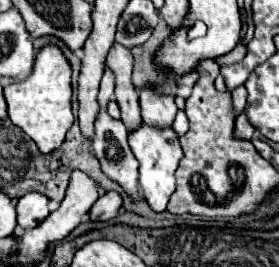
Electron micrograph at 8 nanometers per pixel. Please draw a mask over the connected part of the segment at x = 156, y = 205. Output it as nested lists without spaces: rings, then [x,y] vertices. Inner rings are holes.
[[[146,124],[140,126],[138,130],[134,130],[134,134],[130,134],[128,140],[130,140],[132,154],[136,156],[136,160],[140,164],[140,190],[142,190],[142,196],[154,212],[164,212],[170,196],[176,190],[174,172],[176,172],[178,162],[182,158],[180,142],[178,142],[174,130],[154,130],[152,126],[146,126]]]

